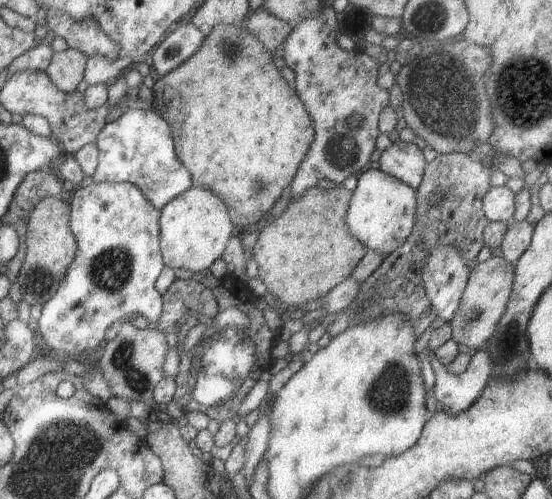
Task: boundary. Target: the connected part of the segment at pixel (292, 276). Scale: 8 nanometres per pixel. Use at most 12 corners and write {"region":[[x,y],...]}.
{"region":[[311,187],[261,230],[260,276],[285,307],[325,297],[368,247],[352,191]]}

